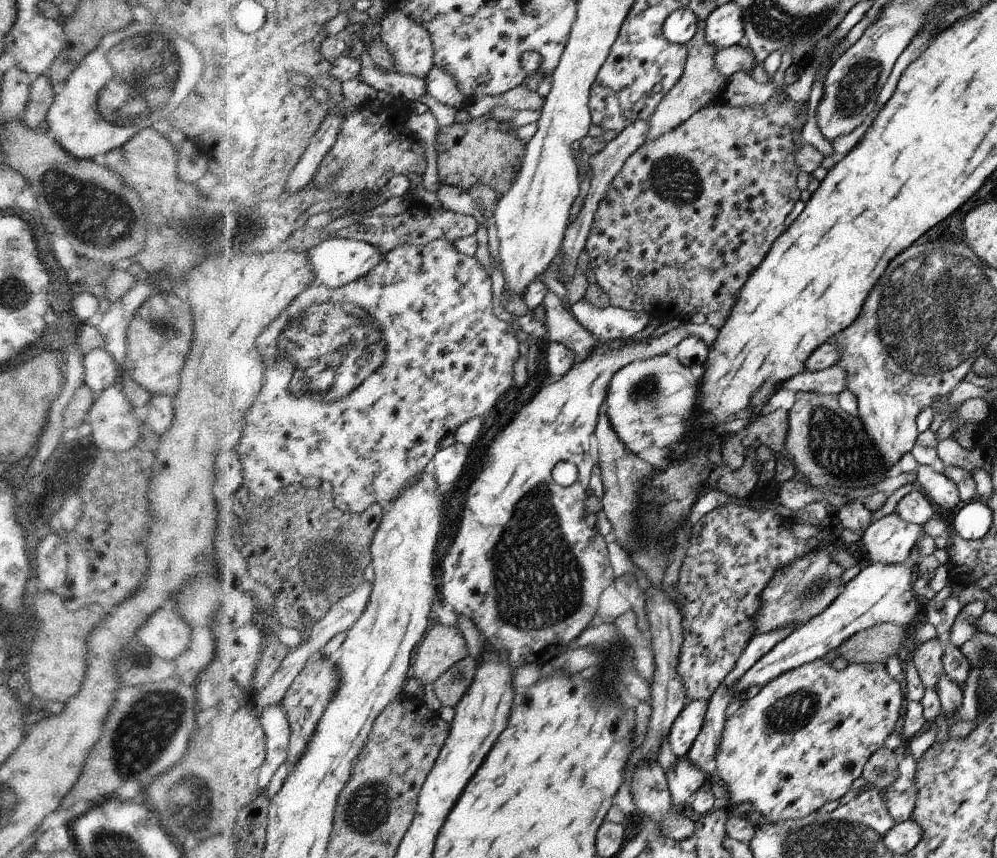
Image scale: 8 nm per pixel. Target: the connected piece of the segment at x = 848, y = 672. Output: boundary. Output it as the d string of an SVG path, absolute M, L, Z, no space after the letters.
M824 657L789 670L763 688L726 718L716 752L715 779L727 790L732 805L748 803L770 822L812 815L826 802L842 798L886 736L900 722L904 683L890 676L885 664L858 663L834 670Z

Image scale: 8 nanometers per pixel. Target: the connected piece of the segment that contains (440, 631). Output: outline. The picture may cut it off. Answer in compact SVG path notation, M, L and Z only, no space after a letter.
M434 625L417 650L412 676L429 688L453 666L470 656L468 638L459 626Z

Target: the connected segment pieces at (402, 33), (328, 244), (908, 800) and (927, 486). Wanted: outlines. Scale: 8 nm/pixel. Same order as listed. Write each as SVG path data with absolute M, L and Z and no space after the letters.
M402 10L388 13L382 20L384 39L396 60L396 71L423 79L426 82L435 75L436 48L431 32L410 20Z
M342 238L324 241L308 252L310 264L314 264L316 282L326 284L331 289L364 279L370 272L374 272L374 268L378 268L378 264L382 264L382 260L386 260L386 256L388 256L377 245L358 239Z
M907 752L898 765L898 778L892 786L883 790L882 796L894 820L898 823L910 819L916 806L916 769L917 762Z
M920 465L916 476L915 486L923 491L929 500L940 508L956 507L960 501L957 485L946 475L938 474L928 465Z

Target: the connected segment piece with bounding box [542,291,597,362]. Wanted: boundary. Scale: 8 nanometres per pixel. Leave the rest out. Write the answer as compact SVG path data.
M553 291L544 296L542 305L546 316L546 340L562 343L573 350L576 362L588 358L597 344L597 338L574 318Z

